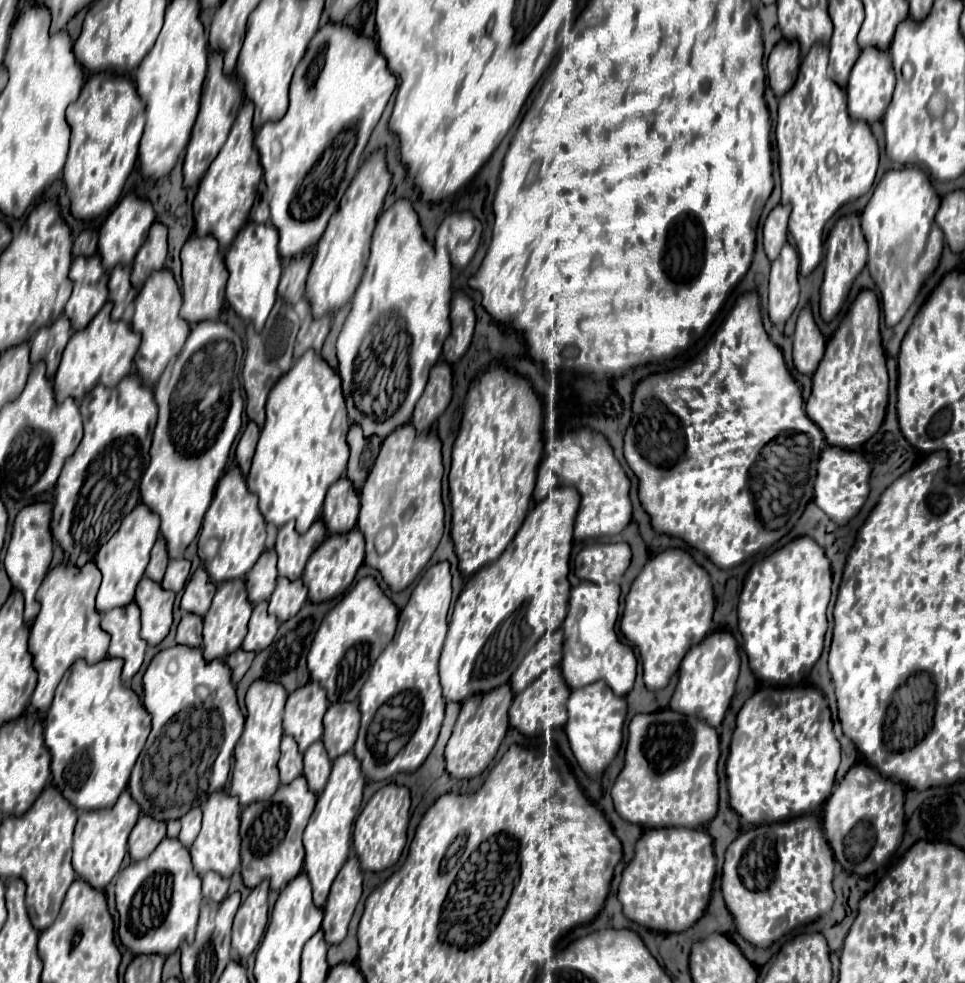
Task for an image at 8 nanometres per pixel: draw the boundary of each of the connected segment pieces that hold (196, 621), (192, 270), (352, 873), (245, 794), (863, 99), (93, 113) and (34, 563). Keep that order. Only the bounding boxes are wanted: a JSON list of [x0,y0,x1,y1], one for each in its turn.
[[177,614,203,648],[181,236,227,324],[321,856,363,944],[231,680,287,808],[847,48,897,122],[63,72,145,220],[3,502,53,626]]

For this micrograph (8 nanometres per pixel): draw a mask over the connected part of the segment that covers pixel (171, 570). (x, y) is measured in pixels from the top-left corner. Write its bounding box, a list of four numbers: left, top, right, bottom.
[161,558,191,592]

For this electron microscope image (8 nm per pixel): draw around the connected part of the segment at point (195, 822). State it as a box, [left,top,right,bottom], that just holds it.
[179,808,201,848]

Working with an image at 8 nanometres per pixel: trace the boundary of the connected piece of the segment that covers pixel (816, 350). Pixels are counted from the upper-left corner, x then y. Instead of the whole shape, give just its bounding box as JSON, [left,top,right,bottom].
[793,308,825,376]

